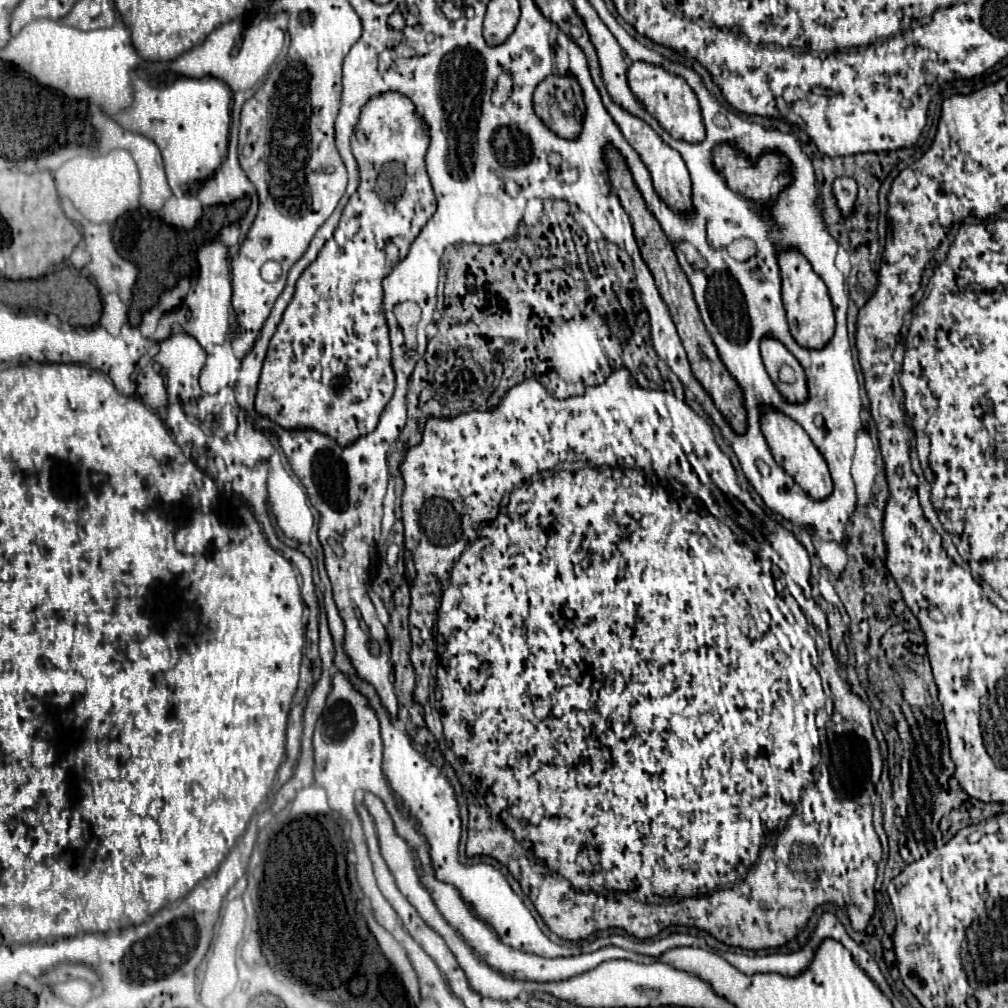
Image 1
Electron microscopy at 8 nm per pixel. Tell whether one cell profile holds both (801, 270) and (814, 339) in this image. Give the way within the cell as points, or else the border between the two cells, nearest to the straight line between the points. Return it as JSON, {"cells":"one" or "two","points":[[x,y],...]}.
{"cells":"one","points":[[808,305]]}

